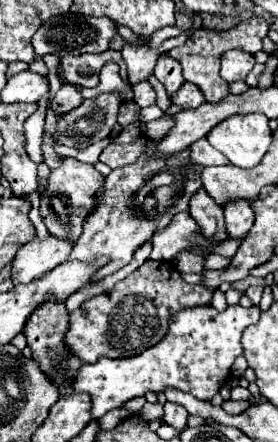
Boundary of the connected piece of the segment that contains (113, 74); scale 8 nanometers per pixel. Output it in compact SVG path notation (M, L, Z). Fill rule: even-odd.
M110 62L110 64L106 64L106 66L102 68L102 72L100 72L100 84L98 84L96 88L92 88L92 90L84 90L84 99L92 99L94 96L102 94L102 92L112 92L112 90L118 90L118 92L124 96L126 102L132 100L132 90L130 90L130 86L120 78L118 66Z

